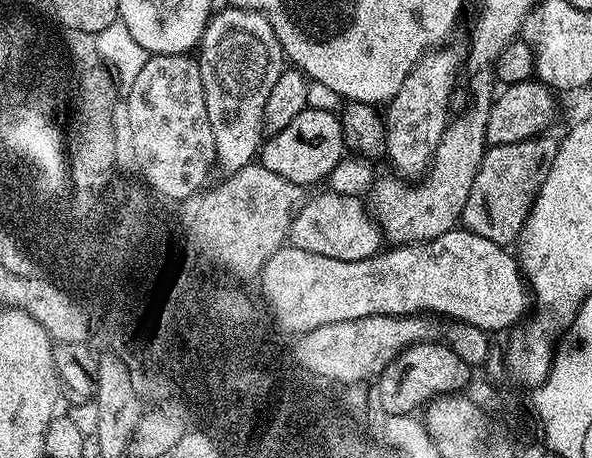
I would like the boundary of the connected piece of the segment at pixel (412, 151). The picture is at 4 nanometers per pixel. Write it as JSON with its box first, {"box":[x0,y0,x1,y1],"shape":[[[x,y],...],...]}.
{"box":[384,50,464,181],"shape":[[[446,50],[427,51],[414,66],[412,73],[404,77],[400,93],[396,93],[396,97],[390,100],[384,111],[385,158],[390,158],[390,163],[399,171],[395,171],[399,176],[410,181],[417,180],[429,171],[430,162],[434,160],[436,153],[436,145],[440,145],[440,137],[452,115],[450,98],[460,83],[458,71],[460,75],[464,67],[464,55],[461,50]]]}

